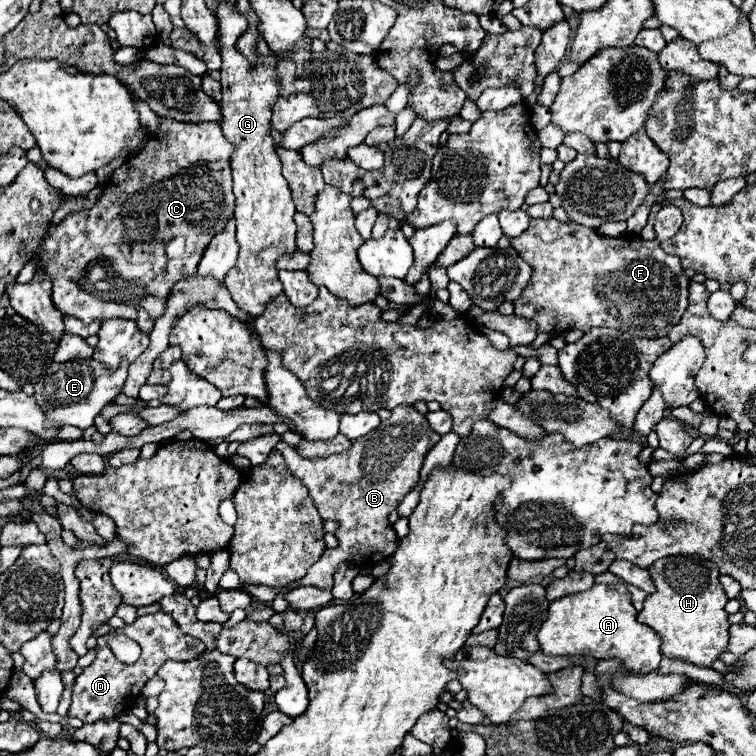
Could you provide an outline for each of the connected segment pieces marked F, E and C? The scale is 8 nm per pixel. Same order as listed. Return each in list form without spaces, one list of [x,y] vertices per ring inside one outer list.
[[[555,218],[531,220],[529,228],[511,240],[511,246],[531,264],[533,276],[523,294],[515,300],[515,314],[531,318],[537,322],[539,332],[561,334],[563,330],[591,330],[595,326],[609,326],[621,332],[631,332],[641,338],[667,336],[687,308],[689,278],[683,274],[677,256],[667,254],[657,240],[643,240],[639,236],[619,236],[607,238],[593,228],[581,224],[563,224]]]
[[[75,358],[65,364],[51,364],[47,374],[35,384],[35,400],[43,408],[49,426],[71,424],[79,430],[87,430],[93,426],[93,420],[101,408],[121,392],[125,378],[125,364],[117,370],[109,370],[95,358]]]
[[[161,118],[161,128],[157,130],[157,134],[149,136],[147,146],[137,152],[135,156],[131,156],[129,160],[125,160],[111,176],[111,180],[105,184],[103,194],[97,198],[97,202],[91,208],[83,208],[75,214],[65,216],[59,224],[49,222],[45,236],[41,238],[39,248],[31,254],[29,260],[37,260],[37,266],[47,272],[47,276],[53,282],[53,304],[63,312],[63,314],[71,314],[77,316],[79,320],[83,320],[85,324],[89,324],[91,320],[105,320],[105,318],[129,318],[135,320],[139,310],[149,312],[151,320],[157,320],[157,316],[161,316],[161,312],[165,312],[165,304],[169,298],[169,292],[173,290],[173,286],[189,276],[195,276],[197,272],[197,264],[205,252],[205,248],[209,246],[209,240],[213,240],[213,236],[217,232],[225,230],[225,224],[233,218],[233,210],[235,210],[235,196],[231,192],[231,168],[229,168],[229,156],[233,152],[233,146],[225,140],[223,132],[221,132],[221,122],[201,122],[201,124],[181,124],[177,120],[169,120],[169,118]]]

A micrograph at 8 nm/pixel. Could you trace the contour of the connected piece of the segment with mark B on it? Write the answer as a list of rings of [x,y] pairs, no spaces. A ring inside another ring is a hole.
[[[397,406],[393,408],[391,418],[383,420],[373,432],[369,432],[369,436],[353,440],[349,452],[327,458],[301,458],[287,442],[277,442],[277,450],[283,454],[289,470],[307,486],[319,514],[339,522],[339,528],[335,530],[339,546],[325,550],[309,568],[307,576],[295,582],[293,588],[333,588],[333,574],[339,564],[371,566],[375,562],[389,560],[395,554],[399,548],[399,538],[387,516],[397,510],[403,496],[419,482],[423,460],[439,438],[441,436],[429,428],[427,418],[413,406]]]

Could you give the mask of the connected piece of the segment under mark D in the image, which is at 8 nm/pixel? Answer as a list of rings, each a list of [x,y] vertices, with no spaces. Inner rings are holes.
[[[155,612],[155,614],[139,616],[133,624],[123,626],[119,630],[111,630],[107,636],[97,638],[97,648],[95,650],[97,650],[95,662],[91,666],[83,668],[83,672],[75,680],[73,702],[71,702],[71,708],[69,708],[69,716],[77,716],[85,724],[87,722],[97,722],[97,720],[109,720],[109,718],[115,718],[121,712],[131,710],[135,700],[139,698],[141,688],[145,686],[145,682],[155,676],[157,668],[167,658],[171,658],[171,660],[193,660],[205,650],[205,644],[201,644],[201,640],[181,632],[179,626],[167,614]],[[117,634],[125,634],[141,646],[141,656],[135,664],[127,666],[127,664],[119,662],[115,658],[115,654],[111,652],[111,648],[107,646],[107,640],[111,636],[117,636]]]

